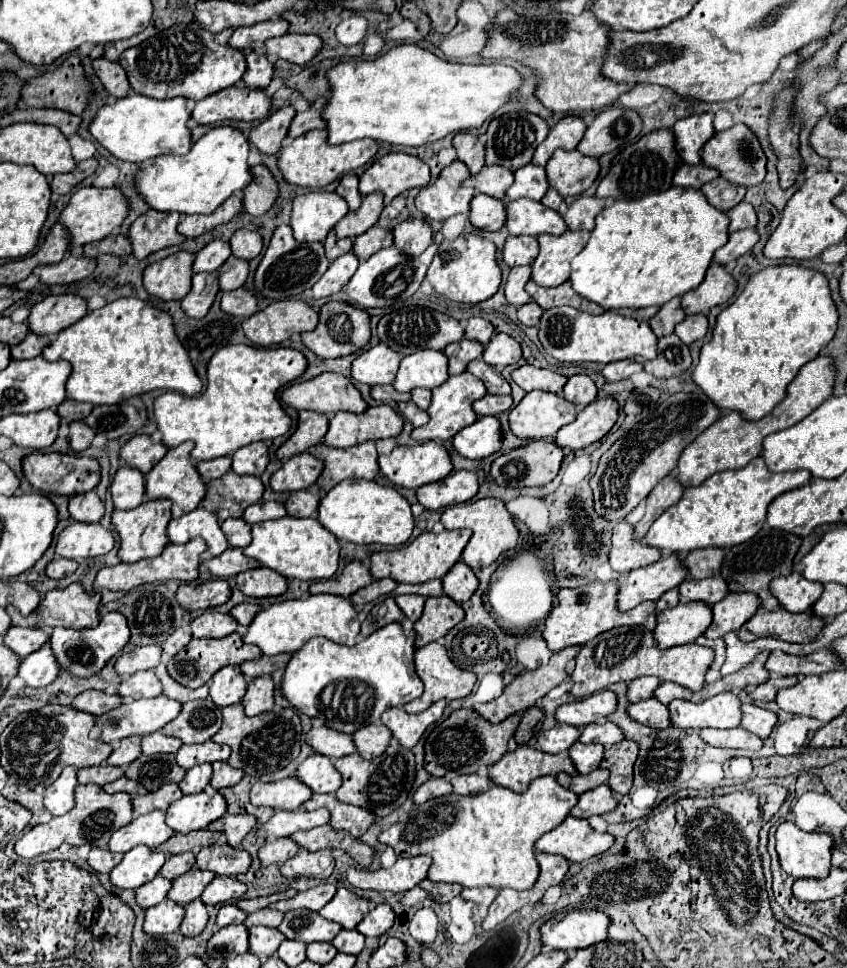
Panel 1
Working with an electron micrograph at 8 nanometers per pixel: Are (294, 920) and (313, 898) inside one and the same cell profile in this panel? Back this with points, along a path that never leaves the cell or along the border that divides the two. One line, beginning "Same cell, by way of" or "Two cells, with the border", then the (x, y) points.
Two cells, with the border (284, 914), (287, 914), (289, 911), (295, 909), (308, 909), (312, 912), (319, 912)

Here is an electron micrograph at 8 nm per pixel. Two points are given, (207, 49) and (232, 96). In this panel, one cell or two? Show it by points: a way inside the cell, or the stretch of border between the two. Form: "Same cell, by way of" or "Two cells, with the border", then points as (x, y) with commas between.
Two cells, with the border (193, 103), (213, 95), (213, 93), (217, 93), (221, 89), (235, 85)

